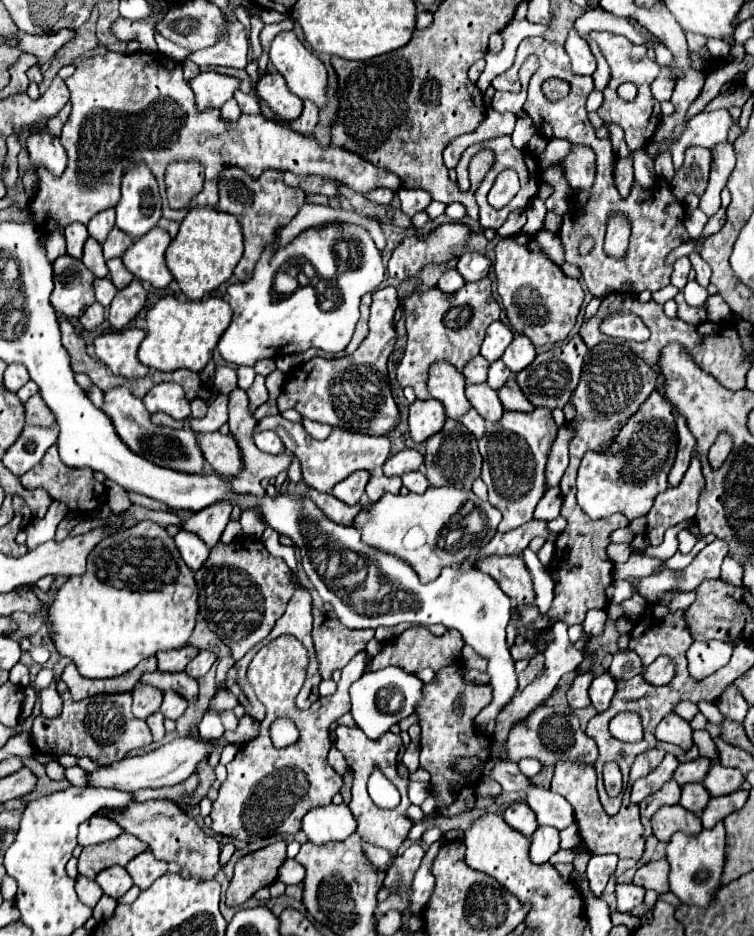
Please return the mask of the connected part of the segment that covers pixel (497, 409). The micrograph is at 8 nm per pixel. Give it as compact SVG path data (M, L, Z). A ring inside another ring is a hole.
M479 383L479 385L467 385L465 395L469 399L469 403L473 405L473 409L477 409L477 413L485 419L485 421L493 421L497 423L503 417L503 407L501 401L497 397L497 391L493 391L487 383Z

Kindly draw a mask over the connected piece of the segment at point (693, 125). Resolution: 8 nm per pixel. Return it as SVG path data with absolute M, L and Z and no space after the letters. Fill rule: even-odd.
M717 109L711 113L699 113L693 119L687 121L687 127L681 135L681 139L673 147L673 165L675 171L683 165L683 153L689 145L701 145L701 147L715 147L727 139L727 133L735 125L735 119L731 117L729 109Z

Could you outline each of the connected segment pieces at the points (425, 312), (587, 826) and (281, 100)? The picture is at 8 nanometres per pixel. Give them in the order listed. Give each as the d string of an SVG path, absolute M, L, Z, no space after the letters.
M485 277L475 283L465 283L465 287L453 295L445 295L441 289L429 289L427 293L413 293L403 301L407 315L407 347L403 359L397 367L397 381L401 387L413 387L417 399L427 399L427 377L435 361L449 361L463 371L467 361L479 355L487 327L501 319L501 307L493 297L491 279Z
M559 761L555 765L555 775L551 781L551 791L563 795L575 809L575 819L577 819L577 827L579 827L579 835L583 841L583 847L589 853L615 853L619 857L627 857L627 859L635 859L641 861L643 851L645 851L645 837L643 837L643 825L641 825L641 811L639 805L631 801L629 791L625 791L623 795L623 805L619 815L607 815L599 795L597 795L597 787L595 787L595 769L589 765L579 765L579 763L567 763L567 761Z
M267 73L259 79L257 83L257 95L263 99L263 103L267 103L271 107L271 111L281 117L283 121L295 121L301 115L303 109L303 101L297 99L281 73Z

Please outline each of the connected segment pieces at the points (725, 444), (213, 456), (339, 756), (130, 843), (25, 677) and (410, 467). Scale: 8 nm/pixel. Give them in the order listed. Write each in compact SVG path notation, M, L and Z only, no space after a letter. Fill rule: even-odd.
M721 433L717 437L717 441L715 441L715 445L709 449L709 461L711 461L711 465L719 467L725 461L725 457L729 455L729 451L731 451L731 439L729 439L729 435Z
M201 433L201 449L205 449L205 459L223 477L235 477L241 473L243 459L237 441L231 435Z
M335 743L332 744L331 749L328 753L328 763L335 769L339 775L343 775L347 769L347 762L343 754L336 749Z
M119 835L113 841L105 841L99 845L83 847L79 855L79 875L87 879L95 879L97 873L111 865L123 865L129 863L135 855L145 851L145 843L141 843L133 835Z
M19 661L19 663L13 665L13 669L9 671L9 681L15 683L15 685L27 687L27 685L29 685L29 669Z
M403 449L397 455L391 455L385 465L383 465L383 473L387 477L393 475L405 475L409 471L419 471L423 465L423 455L415 449Z

